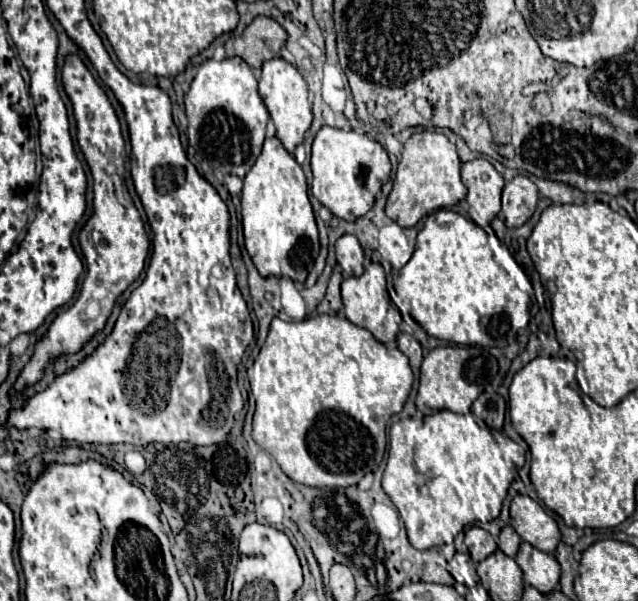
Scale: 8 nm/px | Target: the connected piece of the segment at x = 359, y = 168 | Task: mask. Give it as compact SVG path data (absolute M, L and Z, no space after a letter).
M321 127L313 141L311 171L313 197L321 205L325 205L335 217L355 221L373 207L375 195L391 177L391 163L387 151L369 135L335 127Z

